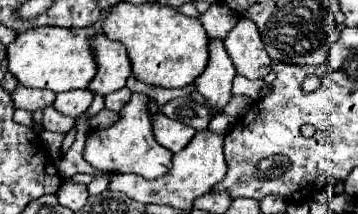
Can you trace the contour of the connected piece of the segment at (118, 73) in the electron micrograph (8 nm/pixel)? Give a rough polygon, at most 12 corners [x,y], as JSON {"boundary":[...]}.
{"boundary":[[91,36],[97,74],[91,92],[125,86],[131,64],[121,42]]}

